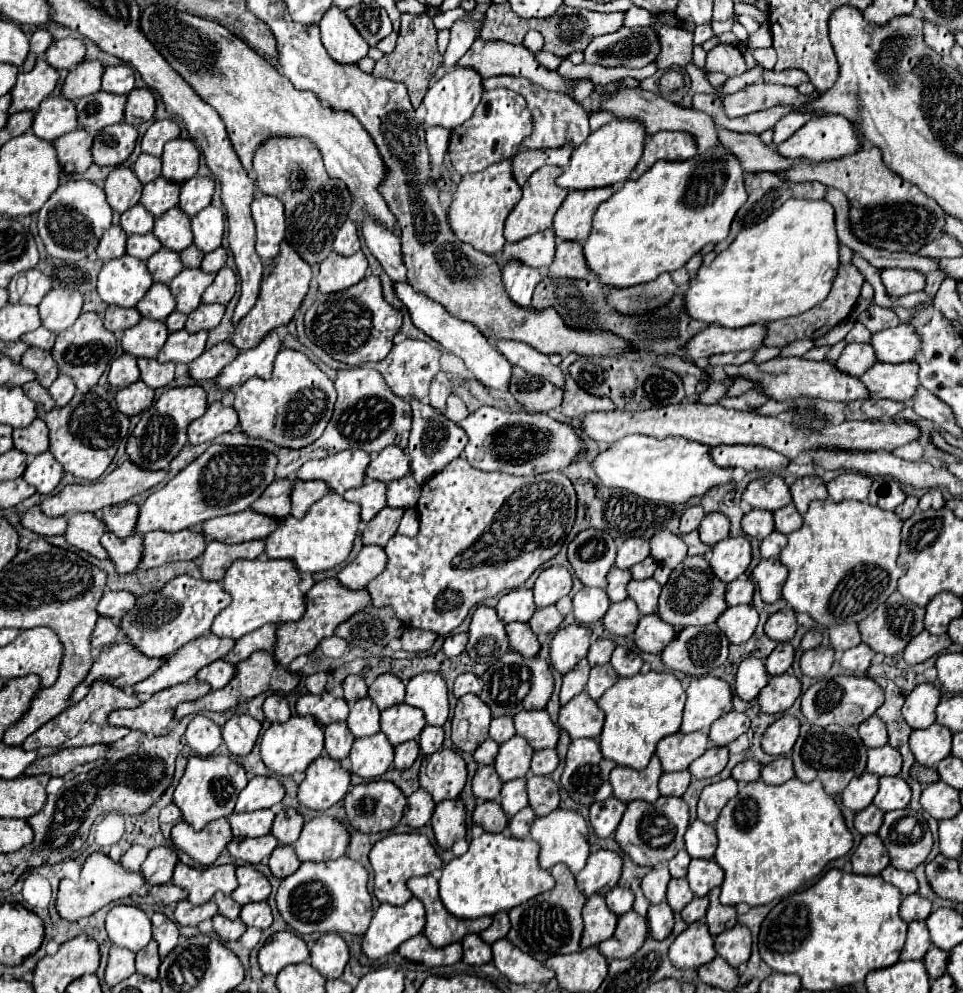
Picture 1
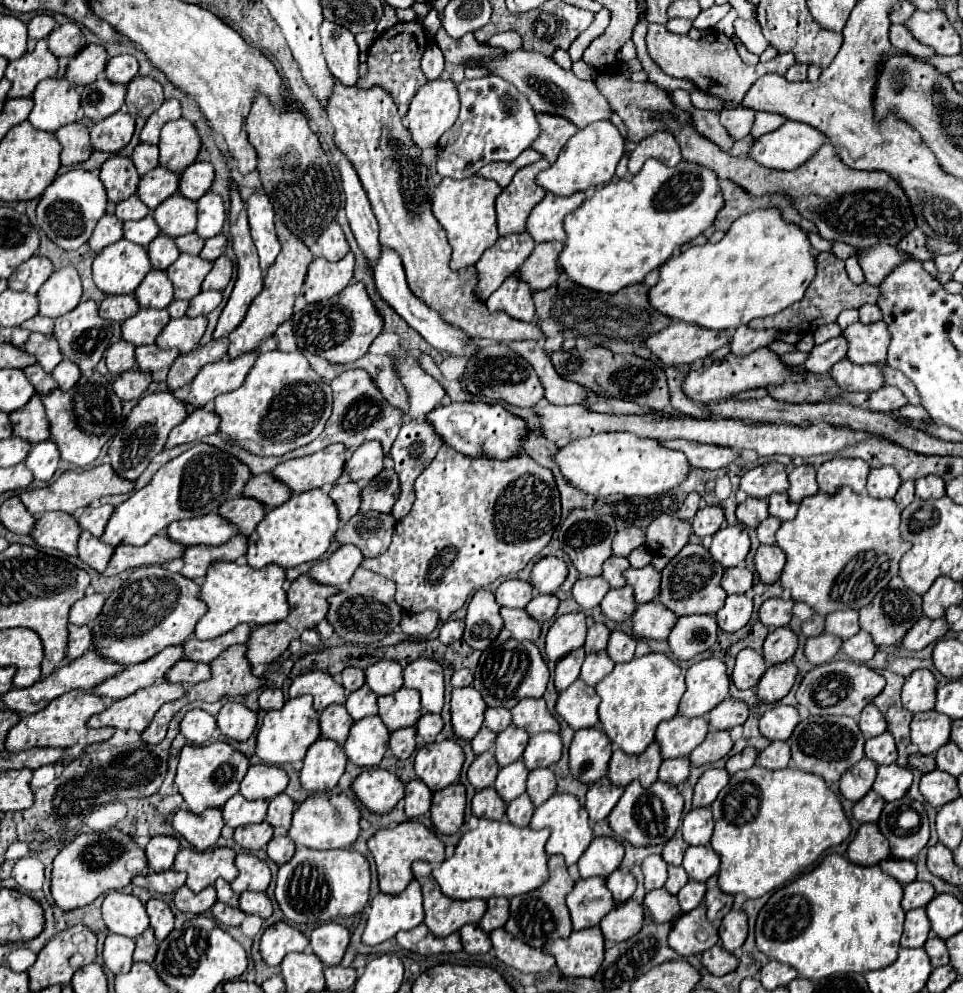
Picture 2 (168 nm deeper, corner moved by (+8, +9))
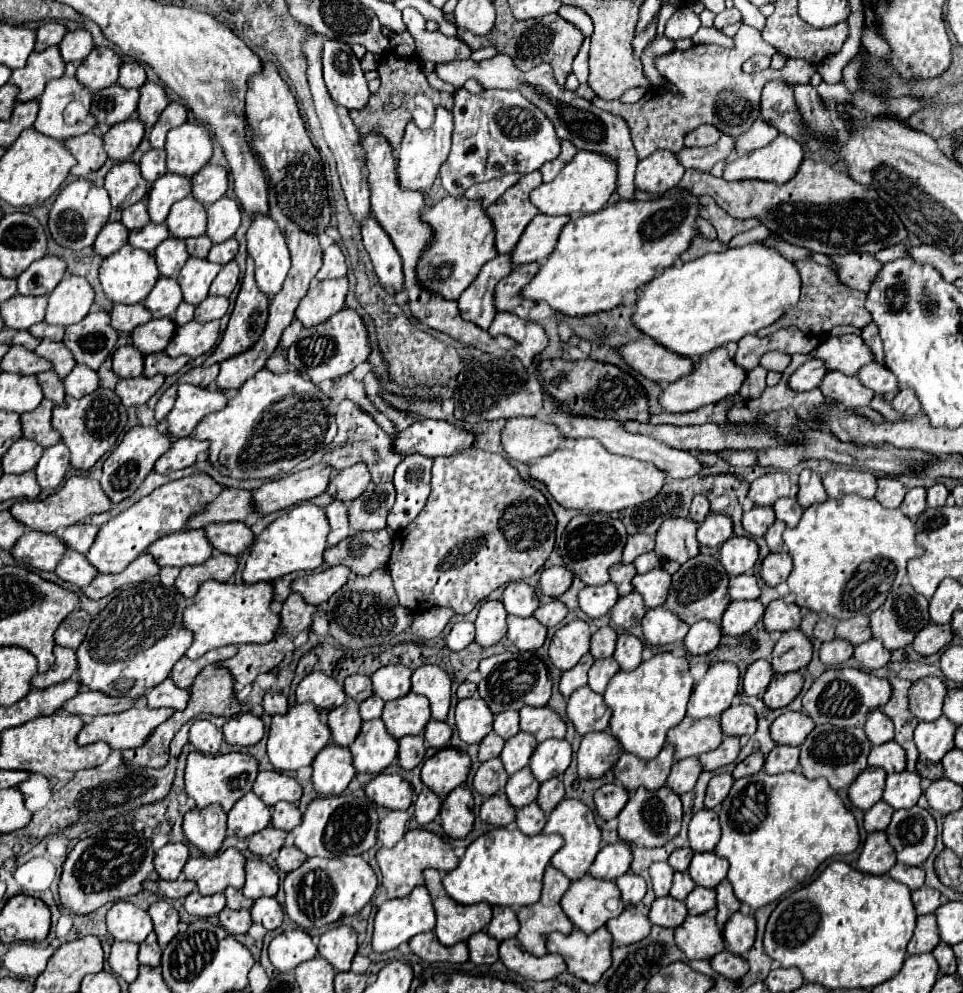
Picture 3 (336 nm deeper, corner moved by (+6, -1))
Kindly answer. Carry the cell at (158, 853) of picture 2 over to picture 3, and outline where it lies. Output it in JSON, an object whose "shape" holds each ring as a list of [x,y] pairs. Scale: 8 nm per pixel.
{"shape":[[[167,843],[155,853],[155,871],[163,881],[175,881],[187,863],[189,849],[185,843]]]}

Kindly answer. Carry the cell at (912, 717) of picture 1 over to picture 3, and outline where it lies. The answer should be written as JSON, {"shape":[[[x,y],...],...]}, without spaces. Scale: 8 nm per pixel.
{"shape":[[[923,677],[909,689],[909,711],[919,721],[935,721],[941,717],[941,707],[947,687],[939,677]]]}

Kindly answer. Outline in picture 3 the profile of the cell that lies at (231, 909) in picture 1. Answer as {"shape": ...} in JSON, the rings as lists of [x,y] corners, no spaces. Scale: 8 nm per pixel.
{"shape":[[[233,887],[225,889],[225,897],[227,897],[227,907],[229,909],[241,909],[241,903],[245,901],[243,893],[237,891],[237,889],[233,889]]]}

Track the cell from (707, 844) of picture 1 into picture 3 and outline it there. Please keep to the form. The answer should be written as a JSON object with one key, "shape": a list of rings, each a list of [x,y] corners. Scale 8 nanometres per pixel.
{"shape":[[[701,809],[693,815],[689,823],[689,843],[695,853],[713,851],[719,843],[721,829],[719,829],[719,817],[711,809]]]}

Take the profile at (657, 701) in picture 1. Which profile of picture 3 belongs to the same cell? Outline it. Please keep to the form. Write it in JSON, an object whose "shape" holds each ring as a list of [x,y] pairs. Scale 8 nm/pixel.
{"shape":[[[661,653],[643,661],[633,671],[619,671],[607,685],[605,703],[613,711],[609,721],[611,735],[619,741],[623,751],[637,755],[639,759],[653,759],[659,755],[665,735],[671,727],[679,725],[685,717],[689,695],[693,689],[693,677],[689,675],[687,659],[671,653]]]}

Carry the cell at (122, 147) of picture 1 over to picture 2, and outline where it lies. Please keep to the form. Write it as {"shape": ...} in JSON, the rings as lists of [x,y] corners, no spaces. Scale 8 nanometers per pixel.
{"shape":[[[117,111],[115,115],[93,125],[91,143],[97,151],[117,153],[131,141],[133,131],[135,131],[133,117],[125,111]]]}

